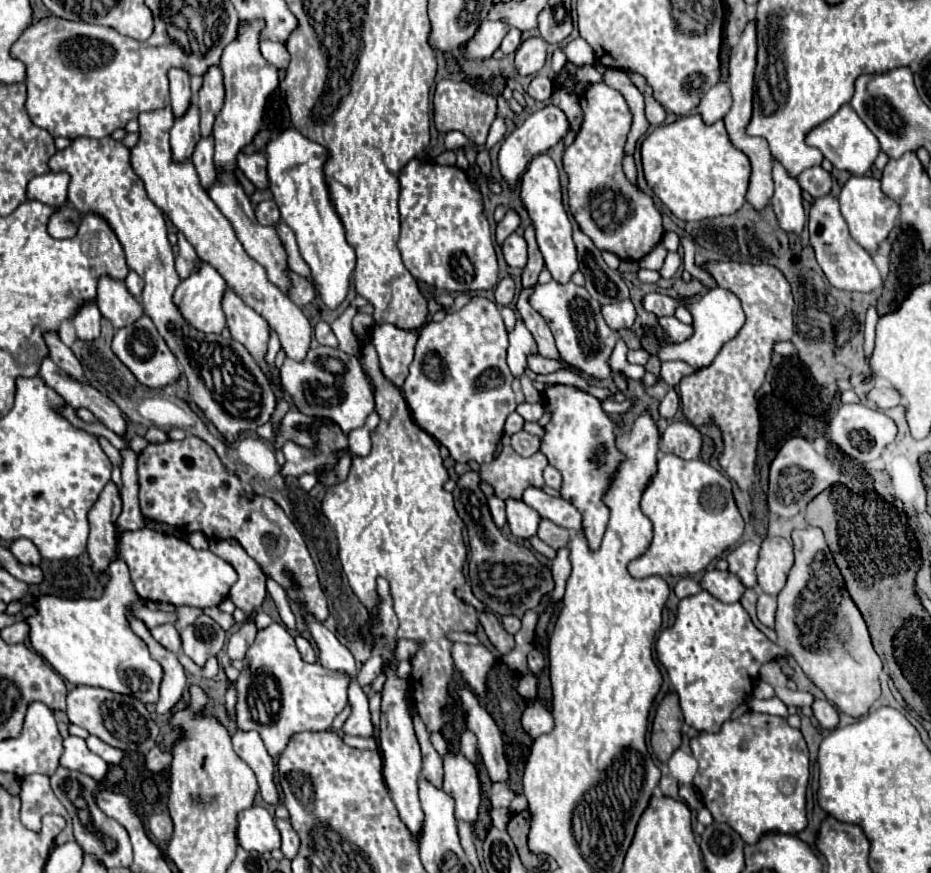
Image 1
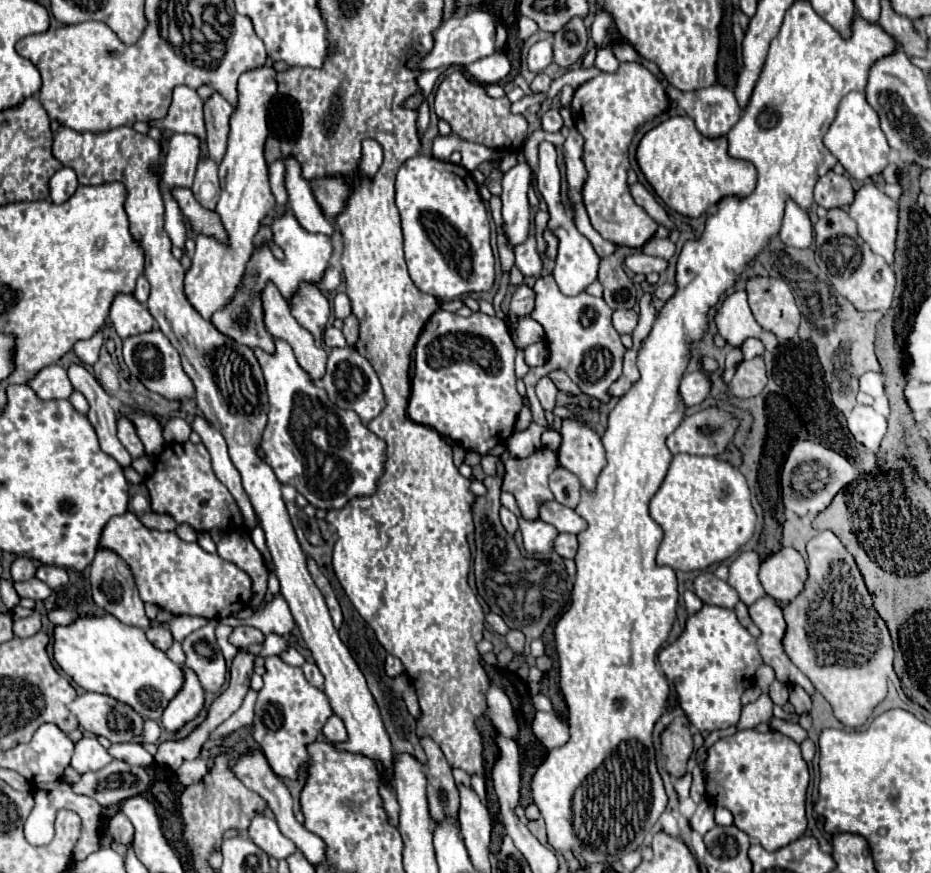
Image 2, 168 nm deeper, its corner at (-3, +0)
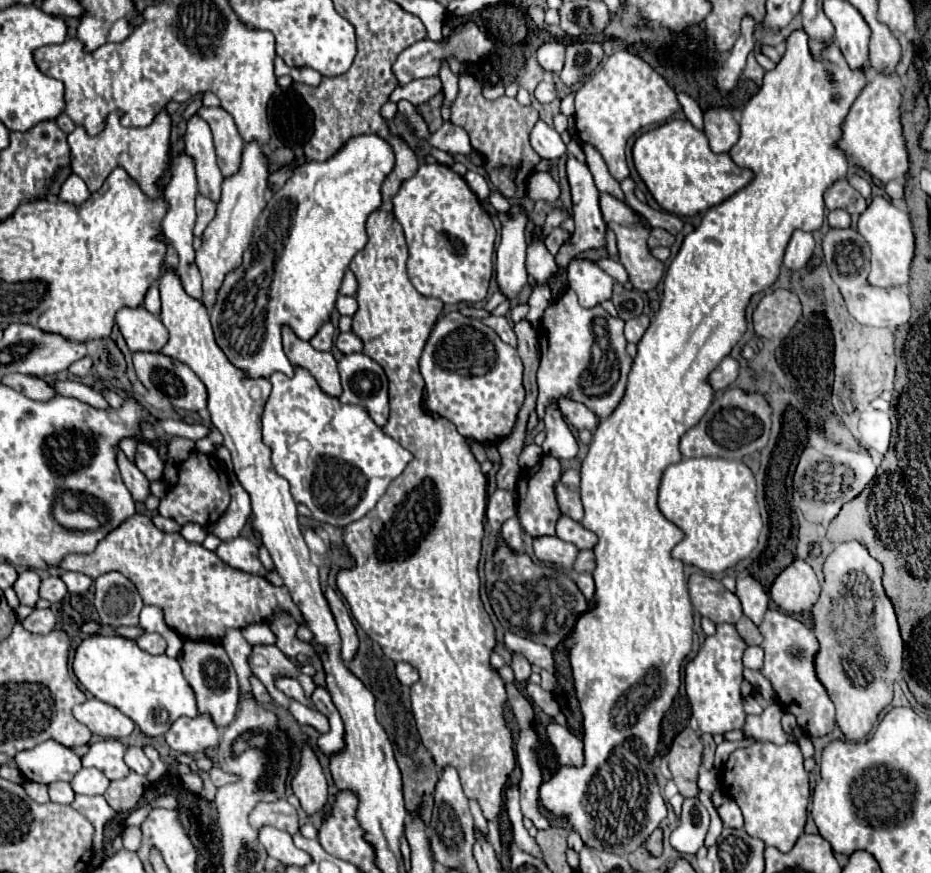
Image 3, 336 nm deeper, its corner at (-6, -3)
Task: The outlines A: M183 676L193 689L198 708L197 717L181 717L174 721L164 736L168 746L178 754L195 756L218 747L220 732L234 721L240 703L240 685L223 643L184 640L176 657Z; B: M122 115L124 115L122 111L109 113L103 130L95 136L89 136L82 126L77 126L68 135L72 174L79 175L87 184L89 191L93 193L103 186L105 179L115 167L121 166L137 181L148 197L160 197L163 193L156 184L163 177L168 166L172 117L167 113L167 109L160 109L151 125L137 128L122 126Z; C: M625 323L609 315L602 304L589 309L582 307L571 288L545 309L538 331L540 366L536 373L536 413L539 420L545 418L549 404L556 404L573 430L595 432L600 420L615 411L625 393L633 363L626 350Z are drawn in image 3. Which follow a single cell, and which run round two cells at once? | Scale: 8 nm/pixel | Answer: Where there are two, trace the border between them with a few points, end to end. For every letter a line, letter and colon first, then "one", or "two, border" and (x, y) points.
A: two, border (198, 714), (206, 714), (220, 731)
B: one
C: two, border (557, 404), (562, 397), (580, 401), (600, 419)

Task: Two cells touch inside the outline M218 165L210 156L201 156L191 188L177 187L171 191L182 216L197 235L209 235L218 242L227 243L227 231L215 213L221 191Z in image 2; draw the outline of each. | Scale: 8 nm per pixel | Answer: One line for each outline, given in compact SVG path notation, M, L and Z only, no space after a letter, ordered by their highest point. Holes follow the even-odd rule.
M201 156L191 186L194 198L200 202L201 206L210 210L215 210L221 191L218 165L219 163L210 156Z
M177 187L171 191L176 203L182 211L182 216L190 226L191 231L197 235L209 235L218 242L227 243L227 231L219 221L219 214L215 210L204 208L194 198L191 188Z

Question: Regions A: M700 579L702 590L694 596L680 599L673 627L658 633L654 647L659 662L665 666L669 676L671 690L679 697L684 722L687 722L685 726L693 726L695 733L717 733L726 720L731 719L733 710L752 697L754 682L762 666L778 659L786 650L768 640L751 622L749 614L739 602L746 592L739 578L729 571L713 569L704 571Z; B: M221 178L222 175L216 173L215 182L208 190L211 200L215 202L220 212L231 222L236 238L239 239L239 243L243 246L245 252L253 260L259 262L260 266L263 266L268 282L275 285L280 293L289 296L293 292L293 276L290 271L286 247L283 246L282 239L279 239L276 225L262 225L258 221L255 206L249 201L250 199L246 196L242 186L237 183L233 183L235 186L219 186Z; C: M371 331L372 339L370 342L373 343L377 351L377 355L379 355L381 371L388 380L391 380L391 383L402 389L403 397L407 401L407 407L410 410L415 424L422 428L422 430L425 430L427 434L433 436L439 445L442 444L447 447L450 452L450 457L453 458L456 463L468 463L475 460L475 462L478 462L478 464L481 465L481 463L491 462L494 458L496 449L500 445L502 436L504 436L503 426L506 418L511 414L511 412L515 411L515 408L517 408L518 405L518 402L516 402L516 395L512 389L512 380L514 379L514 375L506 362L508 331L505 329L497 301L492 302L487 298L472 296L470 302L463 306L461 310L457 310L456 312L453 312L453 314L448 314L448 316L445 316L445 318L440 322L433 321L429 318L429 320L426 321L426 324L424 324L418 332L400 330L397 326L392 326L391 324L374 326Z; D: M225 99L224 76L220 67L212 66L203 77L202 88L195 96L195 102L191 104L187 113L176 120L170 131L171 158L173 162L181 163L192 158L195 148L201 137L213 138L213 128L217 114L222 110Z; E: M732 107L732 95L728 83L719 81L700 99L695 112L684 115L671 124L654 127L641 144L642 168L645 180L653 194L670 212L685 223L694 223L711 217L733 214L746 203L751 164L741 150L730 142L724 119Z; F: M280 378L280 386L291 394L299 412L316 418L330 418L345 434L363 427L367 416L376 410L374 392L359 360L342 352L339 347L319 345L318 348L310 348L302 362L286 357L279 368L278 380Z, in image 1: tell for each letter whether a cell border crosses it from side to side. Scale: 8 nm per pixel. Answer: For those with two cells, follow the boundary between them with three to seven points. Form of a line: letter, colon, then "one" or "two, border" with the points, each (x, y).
A: two, border (702, 590), (704, 589), (726, 603), (738, 602)
B: one
C: two, border (418, 332), (414, 345), (413, 359), (408, 365), (408, 373), (401, 387)
D: two, border (195, 102), (199, 113), (199, 132), (202, 136)
E: two, border (695, 112), (705, 124), (713, 124), (717, 120), (723, 121)
F: one

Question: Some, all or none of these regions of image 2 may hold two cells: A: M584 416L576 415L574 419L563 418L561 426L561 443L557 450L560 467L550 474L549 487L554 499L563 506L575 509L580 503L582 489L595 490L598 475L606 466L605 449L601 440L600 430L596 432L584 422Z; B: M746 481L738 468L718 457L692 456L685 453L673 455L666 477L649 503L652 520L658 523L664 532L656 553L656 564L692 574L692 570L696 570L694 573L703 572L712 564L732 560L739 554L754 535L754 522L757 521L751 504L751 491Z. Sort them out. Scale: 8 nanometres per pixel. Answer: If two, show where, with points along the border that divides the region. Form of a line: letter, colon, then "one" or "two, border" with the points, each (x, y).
A: two, border (560, 467), (567, 469), (578, 480), (582, 488)
B: one

